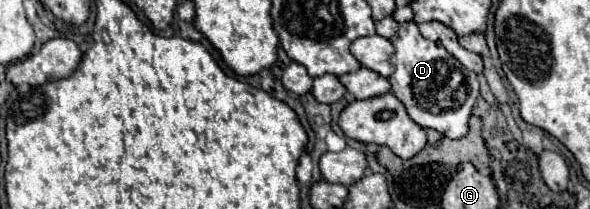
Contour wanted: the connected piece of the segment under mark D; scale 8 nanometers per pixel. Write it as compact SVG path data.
M400 23L400 29L390 37L390 43L396 51L392 55L394 73L388 81L392 85L392 93L404 103L408 117L420 127L436 129L450 139L464 137L468 133L468 117L472 115L472 107L478 99L476 73L468 71L442 45L424 39L416 23Z

